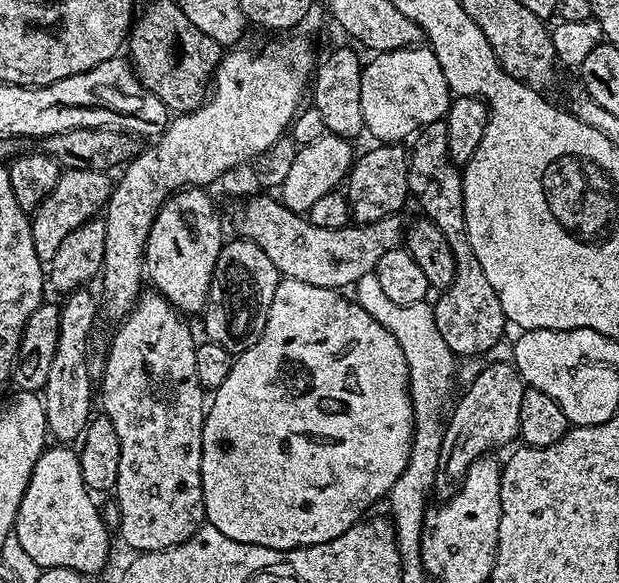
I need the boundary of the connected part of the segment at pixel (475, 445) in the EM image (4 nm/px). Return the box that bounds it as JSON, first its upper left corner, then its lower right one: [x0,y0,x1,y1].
[443,363,527,480]

